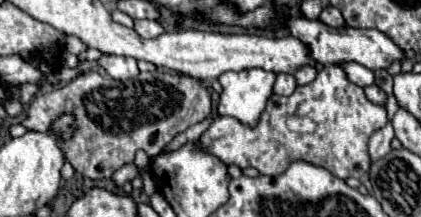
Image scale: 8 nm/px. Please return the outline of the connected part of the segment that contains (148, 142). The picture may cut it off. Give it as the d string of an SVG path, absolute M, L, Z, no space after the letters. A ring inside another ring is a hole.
M156 70L140 72L134 80L118 82L98 72L84 72L68 86L38 94L22 124L34 132L48 132L56 118L70 114L74 118L74 132L68 140L58 138L58 146L76 172L92 180L102 180L110 178L120 166L132 164L138 150L154 158L176 134L202 122L210 110L210 88L202 80L186 74Z

